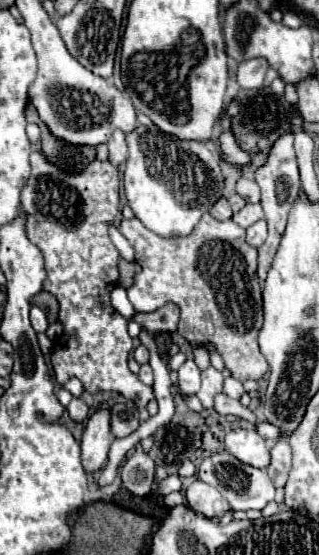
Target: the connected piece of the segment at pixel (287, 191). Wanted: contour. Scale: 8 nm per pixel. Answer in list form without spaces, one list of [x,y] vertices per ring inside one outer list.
[[[291,132],[279,136],[279,138],[275,140],[275,144],[271,146],[271,152],[269,152],[265,164],[257,168],[255,180],[257,180],[259,188],[261,188],[261,206],[263,206],[263,210],[265,210],[265,220],[267,220],[267,224],[269,224],[269,236],[267,236],[267,240],[263,242],[263,246],[259,246],[259,268],[257,268],[257,274],[259,274],[259,280],[263,280],[265,274],[267,274],[267,268],[271,266],[271,260],[273,260],[273,256],[275,256],[275,252],[277,252],[281,234],[283,234],[283,230],[285,230],[289,206],[291,206],[291,202],[297,198],[297,194],[299,194],[299,190],[301,190],[299,168],[297,168],[297,158],[295,158],[295,150],[293,150],[293,134],[291,134]]]

